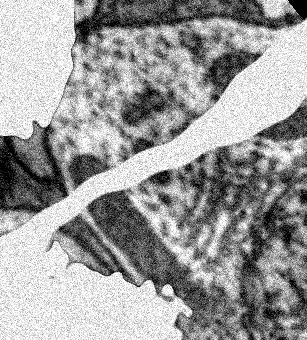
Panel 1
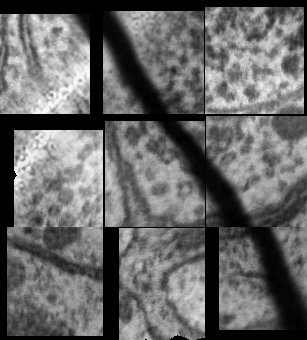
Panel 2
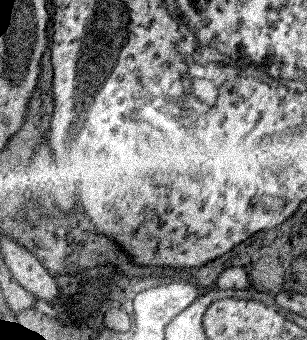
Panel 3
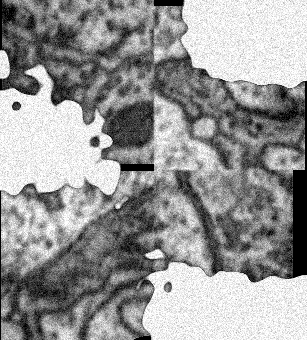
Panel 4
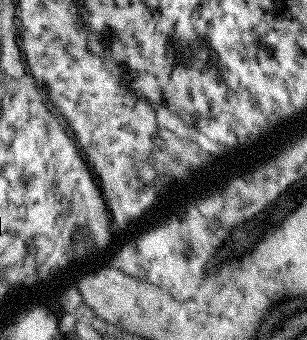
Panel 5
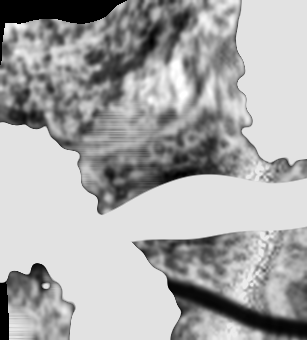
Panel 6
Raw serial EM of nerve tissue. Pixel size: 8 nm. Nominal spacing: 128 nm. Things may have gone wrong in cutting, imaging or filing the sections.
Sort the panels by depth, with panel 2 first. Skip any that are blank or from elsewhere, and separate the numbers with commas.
2, 6, 5, 4, 1, 3

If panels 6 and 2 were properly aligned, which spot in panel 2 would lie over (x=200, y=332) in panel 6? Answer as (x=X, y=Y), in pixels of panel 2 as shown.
(x=233, y=261)

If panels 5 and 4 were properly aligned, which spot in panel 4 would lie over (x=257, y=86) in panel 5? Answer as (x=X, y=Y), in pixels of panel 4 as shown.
(x=95, y=10)

